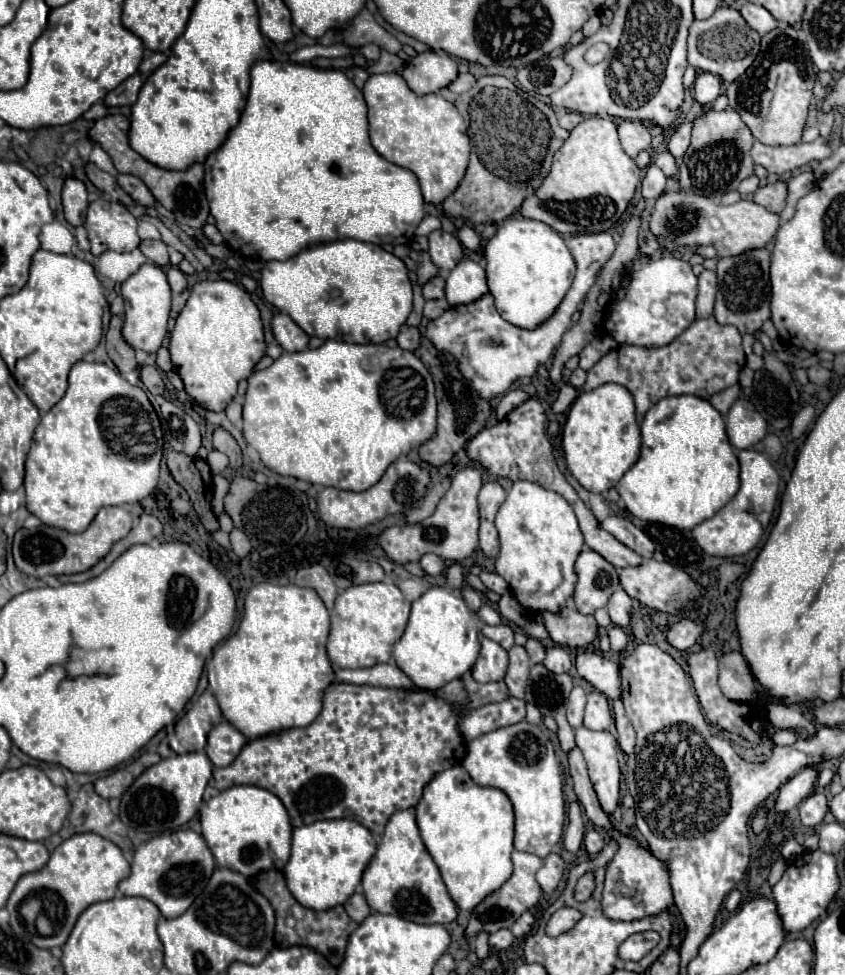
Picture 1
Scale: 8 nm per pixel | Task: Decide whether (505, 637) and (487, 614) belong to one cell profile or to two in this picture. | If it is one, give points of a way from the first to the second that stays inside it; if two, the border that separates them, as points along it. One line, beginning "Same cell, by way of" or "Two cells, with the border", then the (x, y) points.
Two cells, with the border (482, 624), (488, 624), (492, 627), (502, 624)

